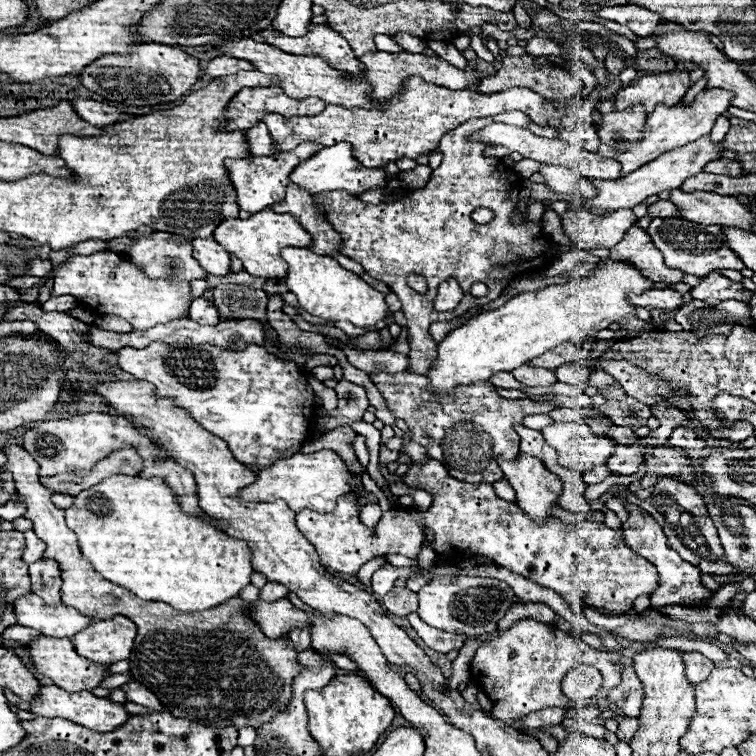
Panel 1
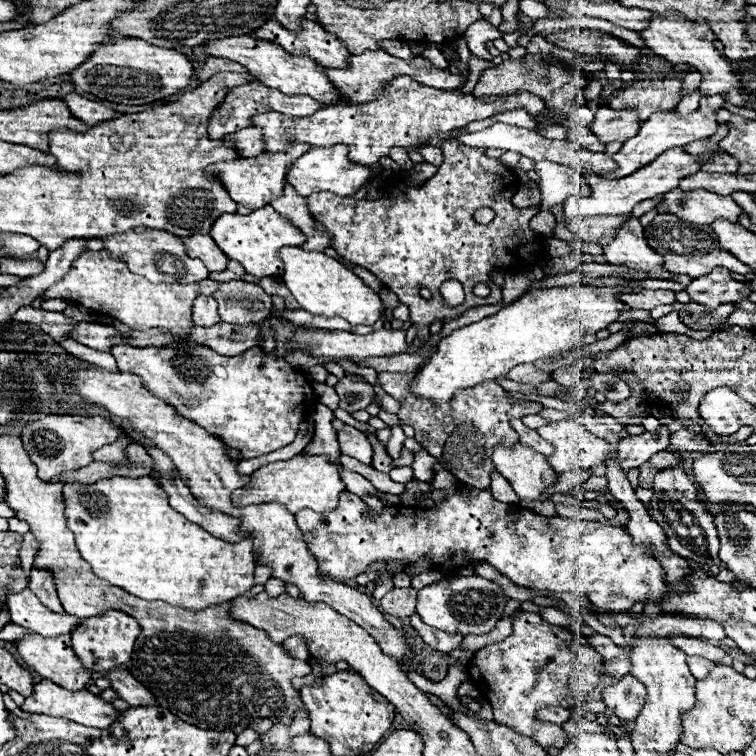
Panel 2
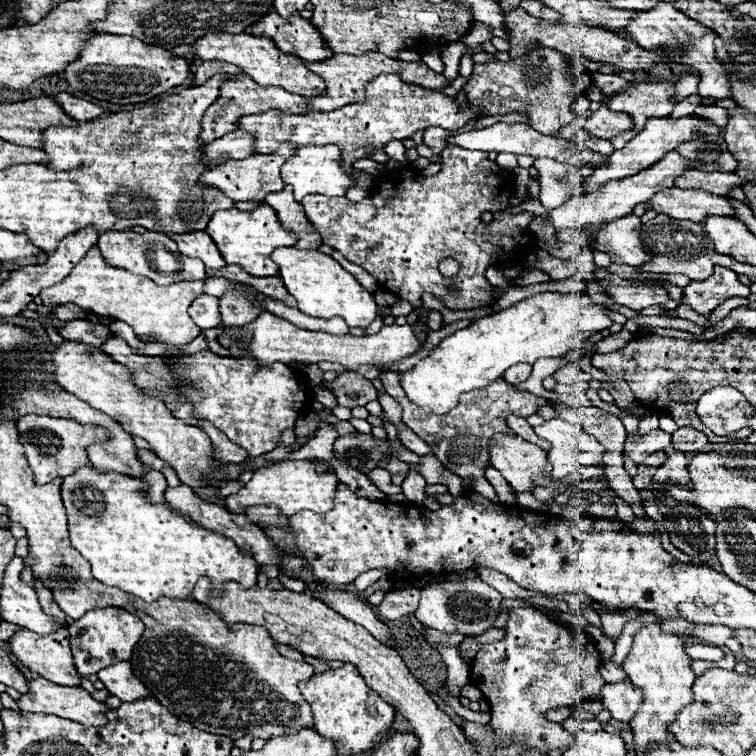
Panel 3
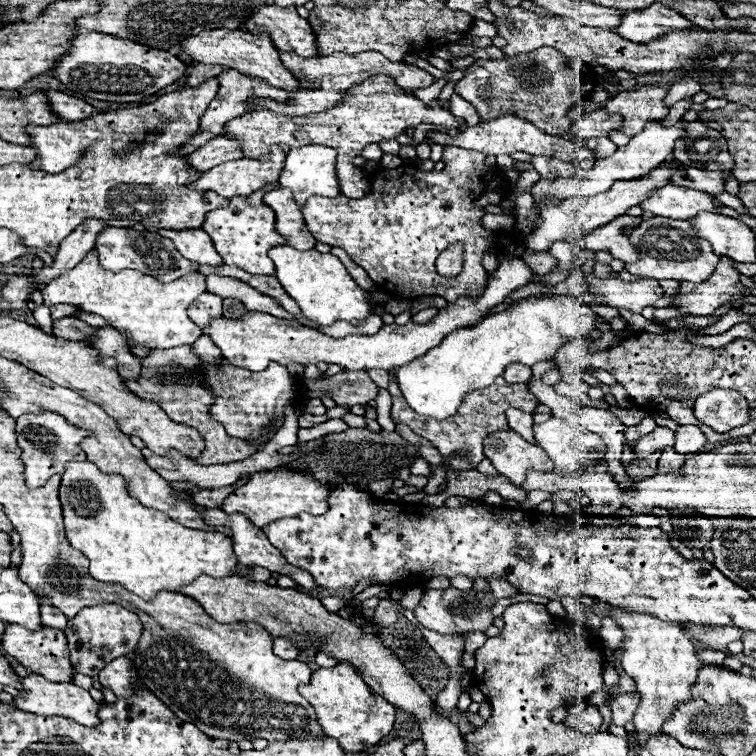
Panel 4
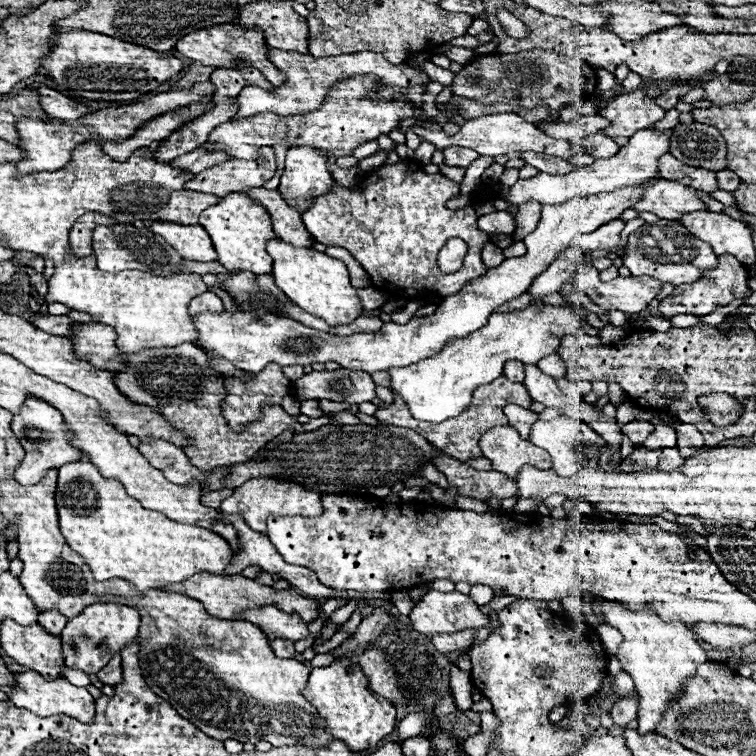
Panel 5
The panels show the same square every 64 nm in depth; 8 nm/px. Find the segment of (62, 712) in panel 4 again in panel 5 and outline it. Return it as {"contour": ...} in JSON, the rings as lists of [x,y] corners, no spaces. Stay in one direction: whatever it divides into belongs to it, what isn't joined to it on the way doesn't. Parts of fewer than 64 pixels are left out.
{"contour":[[[34,670],[16,674],[16,684],[8,692],[8,700],[14,702],[18,708],[26,708],[26,710],[34,712],[36,716],[66,714],[66,716],[78,718],[80,722],[92,722],[92,718],[94,718],[94,698],[88,694],[86,688],[74,686],[66,678],[62,678],[62,676],[54,678],[54,680],[44,680]]]}

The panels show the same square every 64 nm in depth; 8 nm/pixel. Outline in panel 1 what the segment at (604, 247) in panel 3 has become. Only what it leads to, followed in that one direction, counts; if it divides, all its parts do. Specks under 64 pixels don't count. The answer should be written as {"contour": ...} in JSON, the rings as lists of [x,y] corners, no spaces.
{"contour":[[[632,224],[626,230],[624,238],[616,246],[610,248],[608,258],[614,262],[618,262],[618,260],[628,262],[634,268],[640,268],[640,272],[654,282],[676,284],[676,282],[682,282],[682,278],[684,278],[684,274],[680,270],[668,268],[664,264],[662,254],[648,240],[648,234],[642,228],[638,228],[636,224]]]}

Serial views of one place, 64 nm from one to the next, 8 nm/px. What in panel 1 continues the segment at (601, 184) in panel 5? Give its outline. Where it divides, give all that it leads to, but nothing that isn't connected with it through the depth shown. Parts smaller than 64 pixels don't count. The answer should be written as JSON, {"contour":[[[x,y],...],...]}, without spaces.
{"contour":[[[720,88],[720,92],[700,92],[690,108],[682,108],[680,104],[676,104],[672,108],[664,108],[664,106],[656,108],[646,118],[646,126],[644,126],[644,132],[642,132],[642,138],[634,146],[630,146],[628,150],[624,150],[622,154],[616,156],[616,160],[622,164],[622,172],[620,174],[628,176],[636,168],[640,168],[640,166],[656,160],[656,156],[668,152],[670,148],[680,148],[684,144],[696,142],[698,138],[710,134],[712,128],[714,128],[716,118],[722,116],[728,110],[730,98],[732,98],[732,94],[728,94],[728,92],[724,92]]]}

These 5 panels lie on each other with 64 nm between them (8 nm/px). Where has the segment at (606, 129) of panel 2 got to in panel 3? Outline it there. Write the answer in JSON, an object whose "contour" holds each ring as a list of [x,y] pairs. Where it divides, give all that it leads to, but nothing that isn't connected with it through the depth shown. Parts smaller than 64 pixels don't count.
{"contour":[[[604,104],[590,114],[590,118],[584,122],[584,132],[596,138],[612,138],[620,132],[628,132],[632,130],[632,120],[628,120],[628,116],[624,116],[622,112],[612,112],[608,110]]]}

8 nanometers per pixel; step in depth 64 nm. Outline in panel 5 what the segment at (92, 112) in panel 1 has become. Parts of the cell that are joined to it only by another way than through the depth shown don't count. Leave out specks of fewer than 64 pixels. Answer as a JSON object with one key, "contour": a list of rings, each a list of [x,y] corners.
{"contour":[[[40,84],[38,88],[38,94],[40,94],[40,106],[44,108],[44,112],[50,116],[50,118],[60,118],[60,120],[78,120],[82,116],[86,116],[90,112],[88,106],[68,98],[68,96],[62,96],[60,92]]]}

